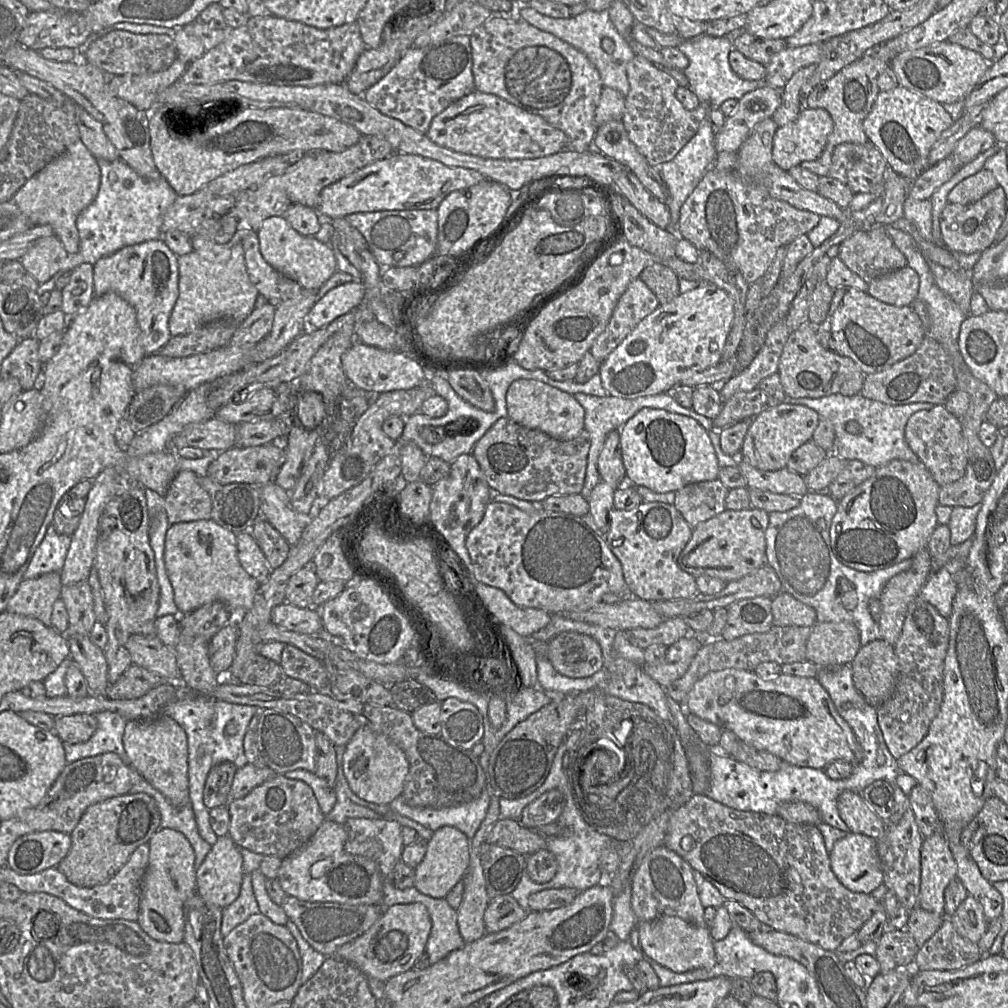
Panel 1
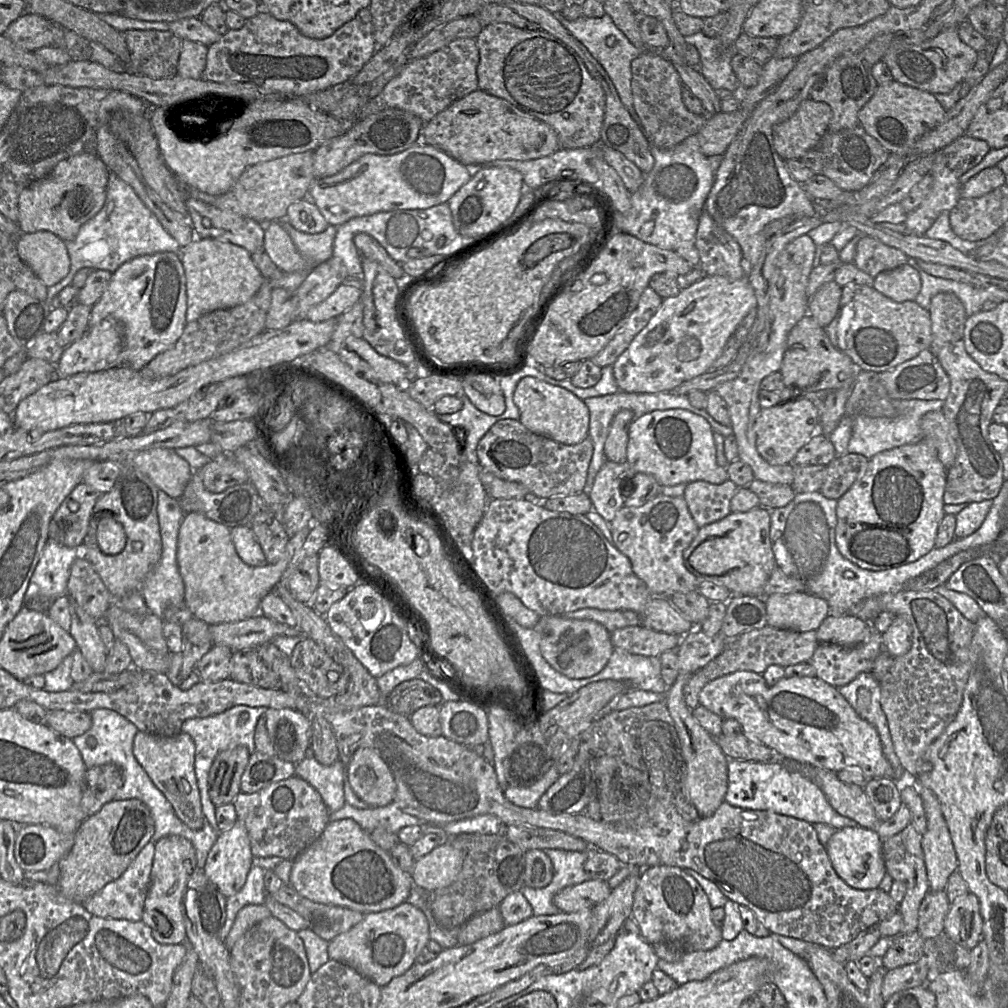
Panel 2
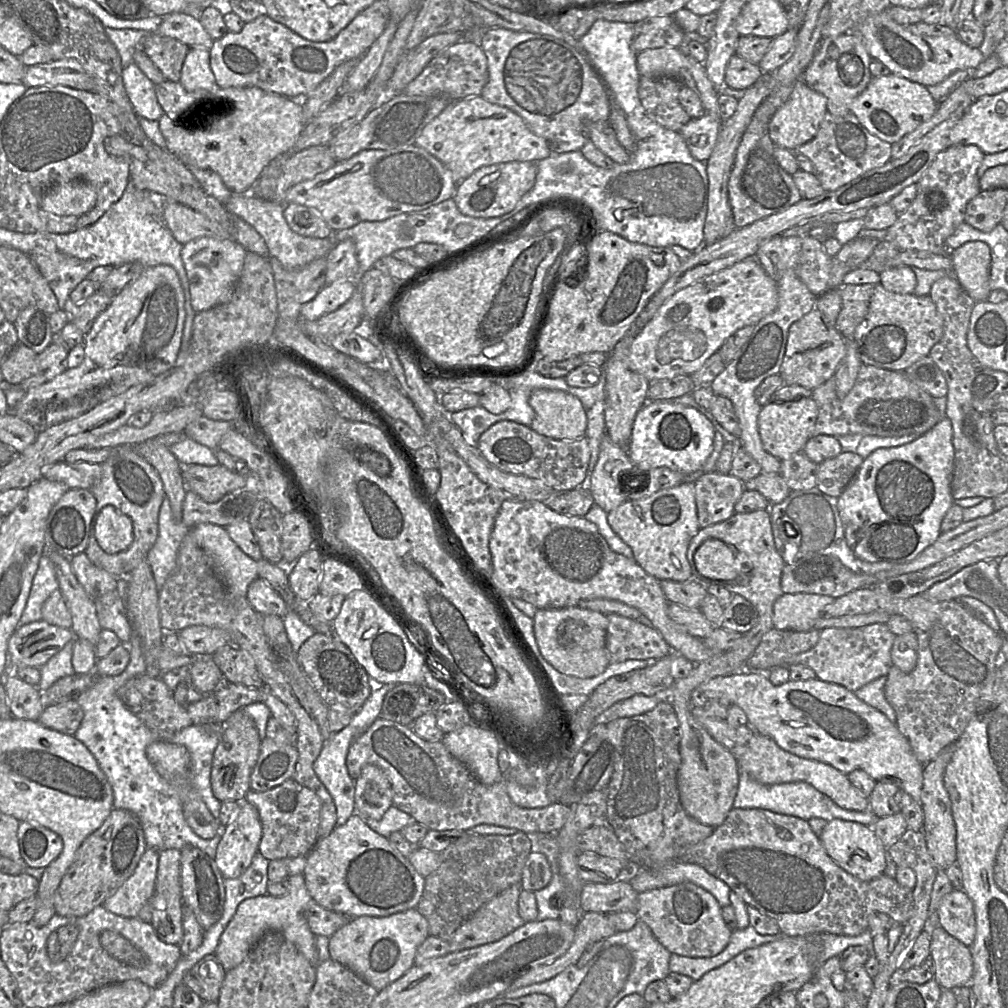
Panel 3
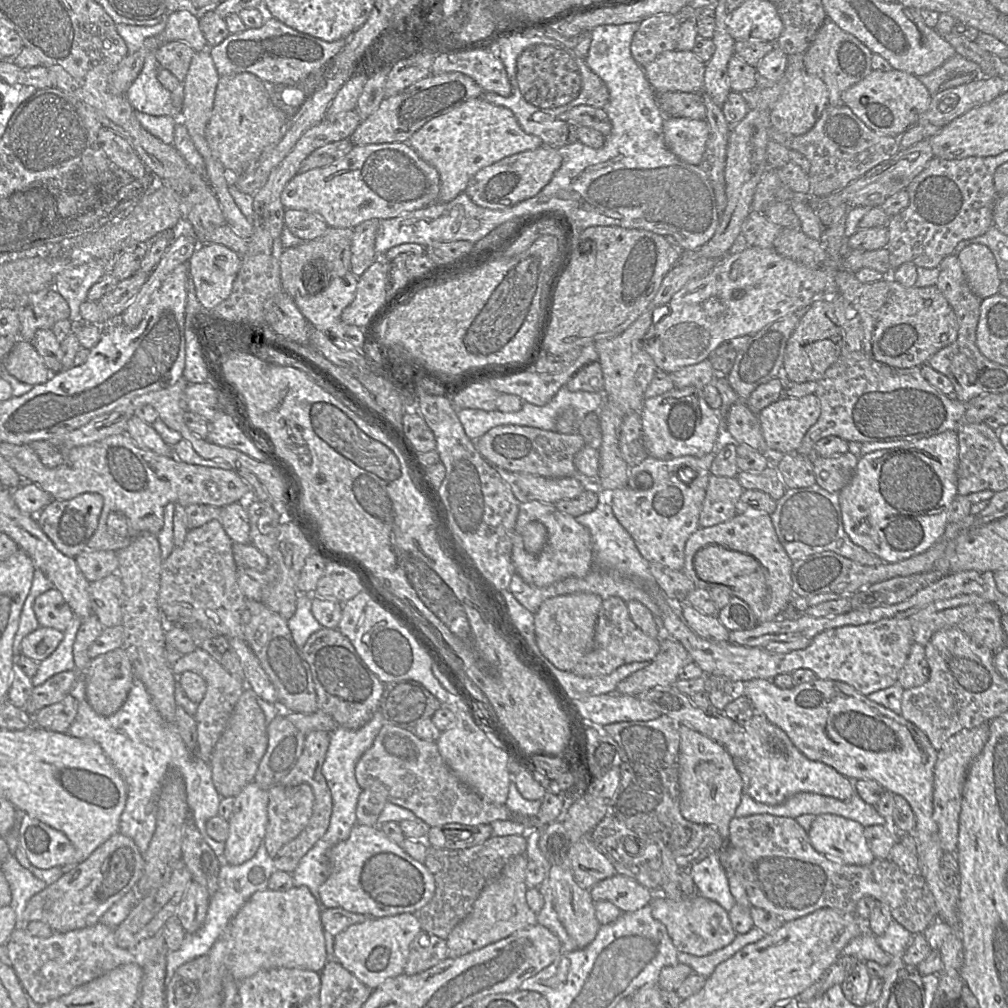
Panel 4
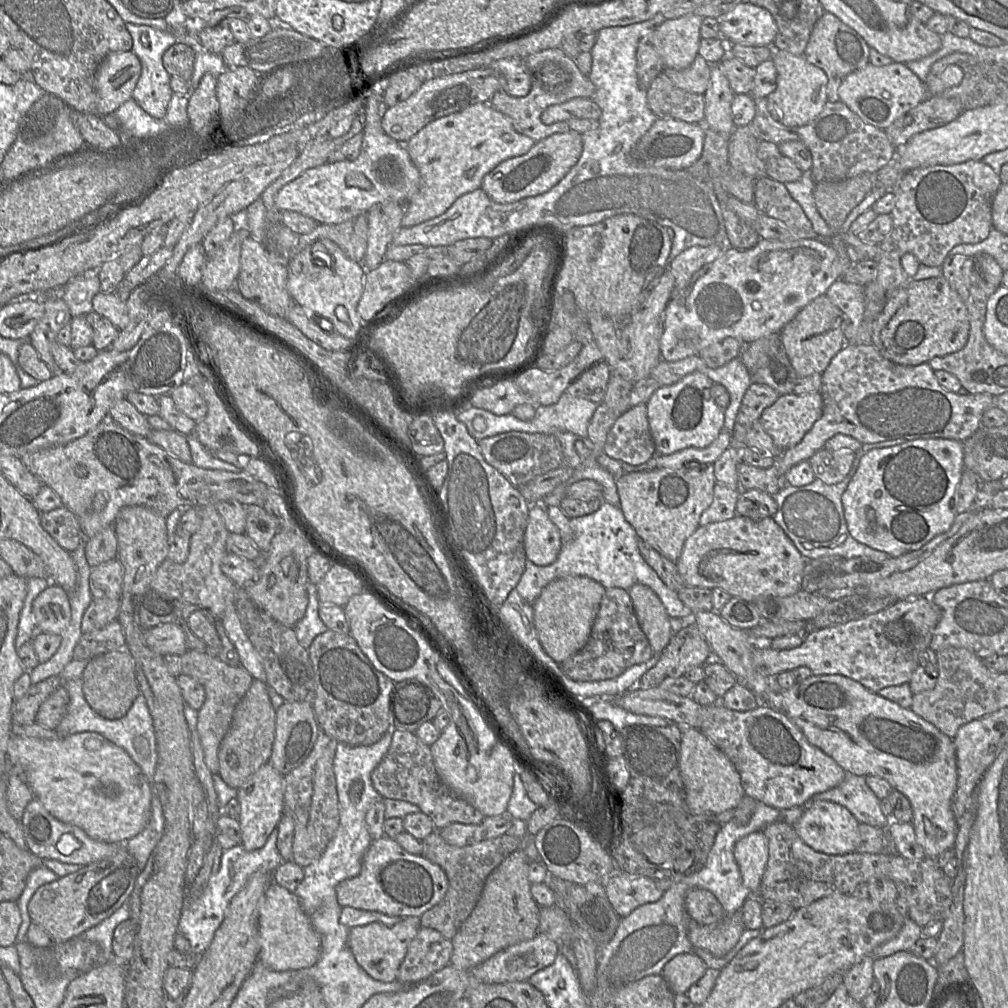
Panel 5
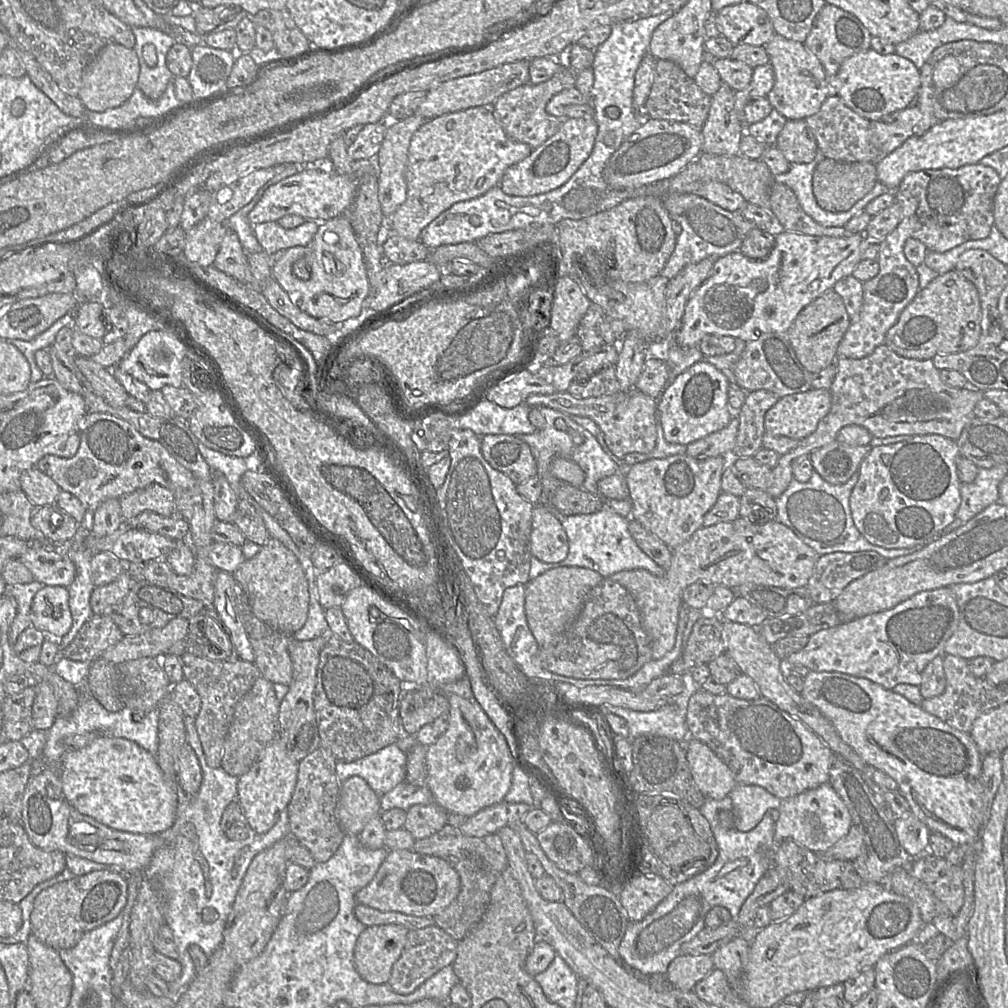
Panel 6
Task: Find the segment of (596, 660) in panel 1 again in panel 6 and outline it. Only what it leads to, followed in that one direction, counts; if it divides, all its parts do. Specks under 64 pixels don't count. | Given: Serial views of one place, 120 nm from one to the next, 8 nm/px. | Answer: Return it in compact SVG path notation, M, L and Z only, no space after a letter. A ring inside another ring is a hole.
M567 566L550 569L526 584L525 613L529 628L539 647L549 646L580 613L589 592L603 577L588 568Z

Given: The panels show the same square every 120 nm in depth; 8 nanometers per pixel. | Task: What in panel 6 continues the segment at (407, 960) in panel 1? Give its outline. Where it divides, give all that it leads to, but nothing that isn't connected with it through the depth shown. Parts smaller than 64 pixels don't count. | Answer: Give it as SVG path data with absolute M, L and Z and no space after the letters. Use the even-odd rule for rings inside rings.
M398 924L367 926L358 936L354 947L354 964L359 975L367 982L385 984L390 978L393 964L400 957L409 929Z

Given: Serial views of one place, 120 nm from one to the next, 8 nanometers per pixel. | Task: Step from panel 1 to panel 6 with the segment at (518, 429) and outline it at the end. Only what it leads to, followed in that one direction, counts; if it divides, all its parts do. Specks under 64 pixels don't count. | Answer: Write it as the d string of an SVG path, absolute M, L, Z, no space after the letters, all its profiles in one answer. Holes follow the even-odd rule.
M514 435L482 436L481 453L492 468L507 475L516 485L537 474L530 447Z

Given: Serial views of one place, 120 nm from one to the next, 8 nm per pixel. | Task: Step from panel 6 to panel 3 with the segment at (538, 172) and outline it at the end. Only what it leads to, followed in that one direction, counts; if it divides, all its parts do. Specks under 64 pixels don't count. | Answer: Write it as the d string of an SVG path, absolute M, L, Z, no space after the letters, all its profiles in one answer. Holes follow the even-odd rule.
M512 161L482 166L457 183L453 199L459 211L475 218L493 218L510 212L535 184L536 162Z

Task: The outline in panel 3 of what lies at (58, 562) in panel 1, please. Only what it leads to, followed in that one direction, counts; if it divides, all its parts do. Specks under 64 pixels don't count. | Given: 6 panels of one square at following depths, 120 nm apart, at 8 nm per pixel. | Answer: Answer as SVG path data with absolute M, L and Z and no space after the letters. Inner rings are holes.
M46 553L40 557L37 571L18 627L42 619L42 605L45 600L59 589L54 566Z

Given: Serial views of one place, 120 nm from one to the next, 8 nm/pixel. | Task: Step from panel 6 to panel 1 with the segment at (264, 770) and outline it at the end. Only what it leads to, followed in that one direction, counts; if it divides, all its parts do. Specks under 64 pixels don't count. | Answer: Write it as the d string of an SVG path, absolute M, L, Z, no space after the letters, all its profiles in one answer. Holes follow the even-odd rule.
M230 836L219 837L196 870L196 893L223 909L239 896L244 875L240 848Z

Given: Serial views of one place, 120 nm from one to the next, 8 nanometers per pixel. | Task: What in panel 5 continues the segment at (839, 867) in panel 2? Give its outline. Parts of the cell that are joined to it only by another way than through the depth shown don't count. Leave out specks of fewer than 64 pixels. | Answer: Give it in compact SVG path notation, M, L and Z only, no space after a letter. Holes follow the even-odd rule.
M811 800L804 812L792 825L799 837L813 850L828 855L844 855L856 851L860 844L859 822L852 813L837 803L826 800Z

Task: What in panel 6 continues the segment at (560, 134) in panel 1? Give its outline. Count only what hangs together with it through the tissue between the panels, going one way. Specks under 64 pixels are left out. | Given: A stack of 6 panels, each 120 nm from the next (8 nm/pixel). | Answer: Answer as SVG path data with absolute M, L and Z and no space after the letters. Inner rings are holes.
M472 107L466 110L444 114L439 117L428 120L414 133L411 138L405 172L407 196L405 202L389 218L389 231L396 233L411 241L419 240L422 230L426 226L428 226L435 218L437 218L442 212L444 212L457 202L480 197L491 188L498 186L506 169L511 165L516 164L528 157L532 150L533 149L528 144L513 141L506 135L490 107Z

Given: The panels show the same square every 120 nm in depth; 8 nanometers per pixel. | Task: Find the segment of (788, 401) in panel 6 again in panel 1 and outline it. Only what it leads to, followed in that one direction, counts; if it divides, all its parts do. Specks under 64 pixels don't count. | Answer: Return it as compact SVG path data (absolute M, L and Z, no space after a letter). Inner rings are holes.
M780 403L766 409L751 419L738 457L762 471L785 468L792 453L812 439L818 422L818 413L804 405Z

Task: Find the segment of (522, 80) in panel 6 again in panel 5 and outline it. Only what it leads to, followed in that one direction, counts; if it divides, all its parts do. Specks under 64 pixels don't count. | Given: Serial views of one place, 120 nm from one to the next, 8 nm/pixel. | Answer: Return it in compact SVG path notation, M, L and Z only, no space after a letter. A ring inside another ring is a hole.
M490 67L426 80L407 100L386 109L381 120L382 130L400 144L406 144L423 127L436 119L460 112L477 103L489 103L499 89L503 89L503 77Z

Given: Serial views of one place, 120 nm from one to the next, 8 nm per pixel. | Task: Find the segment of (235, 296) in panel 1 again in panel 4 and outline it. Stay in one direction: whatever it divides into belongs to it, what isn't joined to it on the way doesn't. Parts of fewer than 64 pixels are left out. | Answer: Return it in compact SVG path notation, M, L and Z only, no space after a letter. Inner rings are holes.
M219 243L200 244L188 260L196 297L204 309L213 309L231 293L241 256Z

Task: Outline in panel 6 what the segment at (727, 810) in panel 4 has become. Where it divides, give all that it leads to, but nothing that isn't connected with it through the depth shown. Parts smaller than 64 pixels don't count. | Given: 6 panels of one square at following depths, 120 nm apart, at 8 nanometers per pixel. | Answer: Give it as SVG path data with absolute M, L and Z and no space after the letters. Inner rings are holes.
M689 737L686 758L693 780L705 797L723 799L737 784L729 767L703 742Z

